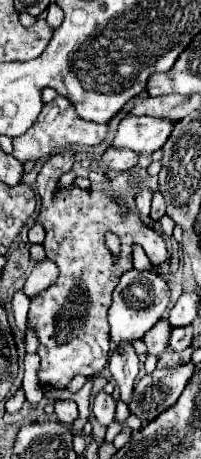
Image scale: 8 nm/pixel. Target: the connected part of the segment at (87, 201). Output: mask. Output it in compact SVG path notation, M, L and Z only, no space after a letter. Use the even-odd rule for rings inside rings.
M62 150L60 154L54 154L46 160L46 164L42 166L40 174L38 174L38 194L42 198L42 210L40 210L40 218L38 222L44 226L46 230L46 240L44 240L44 248L46 248L46 256L50 260L56 262L60 276L56 280L56 284L52 284L50 288L46 288L44 292L36 294L30 302L30 312L28 312L28 322L32 326L32 332L38 338L38 350L36 354L40 356L40 370L38 370L38 382L44 388L66 388L68 382L76 376L96 376L100 374L100 370L104 368L104 364L108 362L108 354L110 354L110 336L108 336L108 318L106 312L110 308L112 302L112 290L118 284L120 276L128 270L132 270L132 250L130 246L136 242L140 246L144 246L148 260L152 264L160 264L164 260L168 260L168 248L166 242L160 234L156 234L152 228L144 226L140 222L140 218L136 214L120 214L118 202L106 194L106 192L98 192L98 190L80 190L76 186L58 190L58 178L68 172L68 168L72 168L74 162L74 152L72 150ZM106 232L114 232L120 236L122 242L122 250L120 256L114 258L110 254L110 250L104 244L104 234Z

